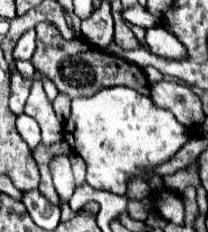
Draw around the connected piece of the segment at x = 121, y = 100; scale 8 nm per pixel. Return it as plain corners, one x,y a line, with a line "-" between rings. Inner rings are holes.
120,85
104,87
92,97
74,99
70,119
64,127
64,139
70,149
86,161
88,185
124,195
130,177
144,177
154,191
164,189
164,181
156,173
156,167
170,161
180,147
184,147
188,135
186,127
178,123
170,111
154,107
150,97

